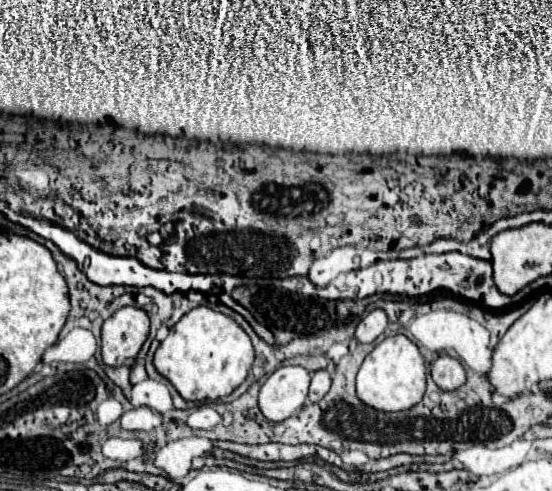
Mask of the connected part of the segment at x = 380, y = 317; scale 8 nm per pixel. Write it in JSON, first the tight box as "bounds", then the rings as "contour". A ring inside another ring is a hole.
{"bounds":[356,309,388,343],"contour":[[[374,309],[356,327],[356,339],[360,343],[374,343],[386,331],[386,327],[388,327],[386,313],[382,309]]]}

